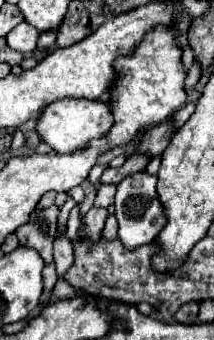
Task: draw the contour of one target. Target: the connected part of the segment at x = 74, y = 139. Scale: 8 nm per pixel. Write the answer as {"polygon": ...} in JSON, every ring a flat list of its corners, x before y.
{"polygon":[[61,98,45,106,37,120,37,134,41,142,49,144,55,152,67,154,79,148,85,148,89,140,101,138,113,126,113,116,109,116,109,106,99,100,81,100,81,98]]}

